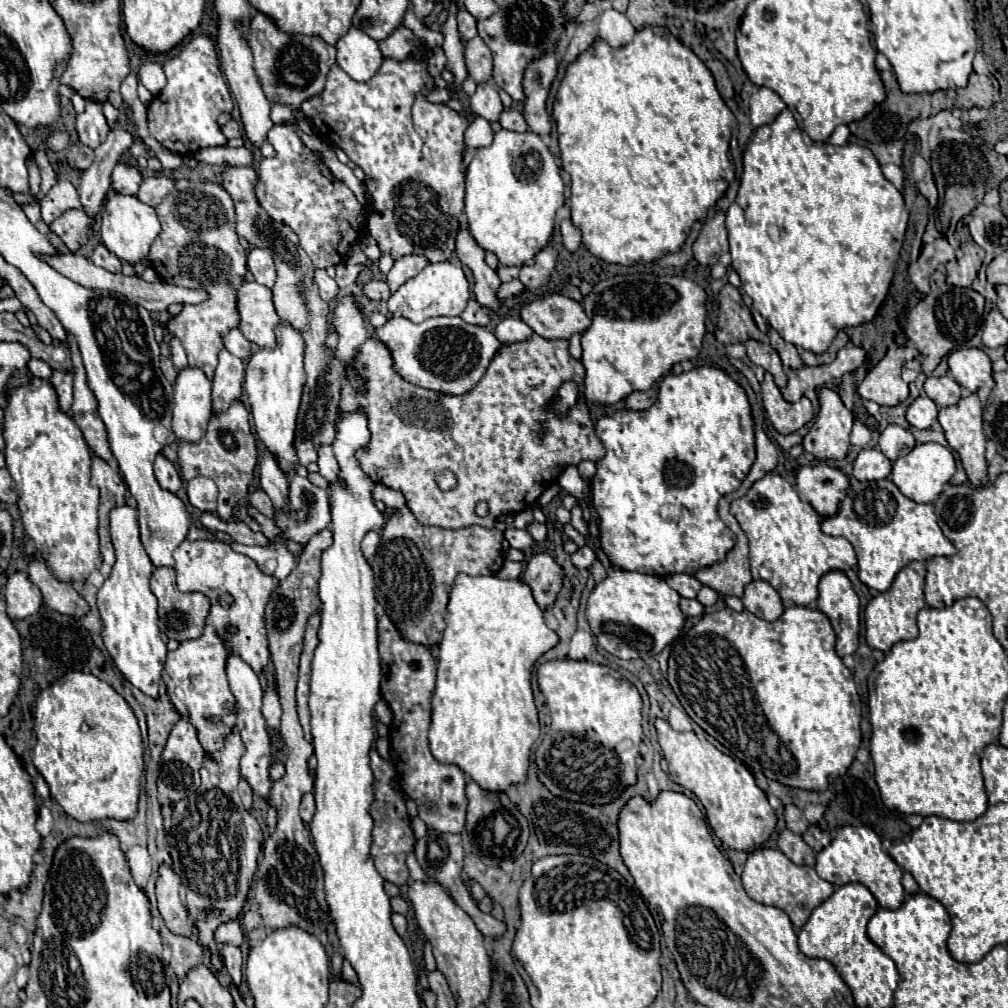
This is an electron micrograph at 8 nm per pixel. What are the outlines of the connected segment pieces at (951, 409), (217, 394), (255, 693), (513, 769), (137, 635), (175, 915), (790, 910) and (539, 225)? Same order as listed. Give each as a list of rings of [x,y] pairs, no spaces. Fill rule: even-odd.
[[[969,395],[969,397],[961,397],[959,403],[949,405],[949,407],[941,407],[939,409],[939,423],[945,431],[947,443],[951,445],[951,449],[955,449],[961,457],[963,469],[969,477],[969,483],[973,487],[983,487],[987,483],[987,463],[985,463],[985,433],[983,433],[983,419],[981,419],[981,403],[977,399],[977,395]]]
[[[229,351],[219,353],[219,365],[213,377],[213,411],[223,413],[229,409],[231,401],[241,397],[241,383],[245,375],[245,365],[239,357]]]
[[[229,655],[229,659],[227,659],[227,679],[229,679],[233,695],[237,697],[237,713],[239,713],[237,729],[241,733],[241,739],[243,739],[243,745],[245,745],[245,753],[241,755],[241,777],[251,785],[253,793],[257,793],[259,797],[269,801],[269,791],[271,791],[271,785],[273,785],[271,775],[269,775],[273,737],[267,731],[267,723],[265,723],[263,711],[261,711],[263,689],[261,689],[259,677],[237,655]]]
[[[459,575],[449,597],[447,605],[447,627],[443,631],[443,639],[439,643],[439,659],[437,659],[437,687],[433,693],[433,715],[431,715],[431,729],[429,729],[429,745],[431,753],[439,763],[453,763],[459,769],[463,769],[465,775],[469,775],[471,781],[475,781],[483,789],[499,791],[505,793],[511,785],[525,783],[527,781],[527,771],[529,771],[529,757],[531,757],[531,747],[539,737],[539,719],[537,719],[537,707],[533,701],[533,691],[531,691],[531,667],[551,647],[555,647],[559,641],[557,633],[551,631],[545,621],[543,621],[543,611],[537,607],[533,601],[531,589],[521,583],[519,579],[497,579],[497,577],[469,577],[469,575]]]
[[[117,505],[111,511],[111,539],[117,561],[113,565],[113,573],[109,579],[105,579],[97,593],[97,607],[105,625],[103,641],[115,665],[131,681],[131,685],[149,697],[157,697],[157,683],[165,665],[167,647],[157,627],[157,599],[149,589],[149,579],[155,567],[151,565],[151,559],[139,541],[139,521],[137,509],[133,505]]]
[[[163,863],[159,867],[159,877],[155,885],[157,885],[159,911],[161,911],[161,917],[165,919],[165,925],[177,935],[191,937],[191,925],[187,923],[187,913],[179,895],[181,891],[179,875],[169,865]]]
[[[755,849],[747,857],[741,877],[743,877],[745,891],[753,901],[783,909],[789,915],[795,929],[801,929],[807,917],[813,913],[813,909],[823,901],[827,901],[827,897],[831,897],[835,889],[829,881],[821,879],[813,867],[795,865],[779,849]]]
[[[501,129],[495,133],[495,139],[489,147],[477,149],[475,157],[467,167],[467,189],[465,189],[465,215],[469,221],[469,231],[477,245],[497,255],[499,265],[531,265],[535,261],[535,253],[545,249],[555,231],[555,215],[565,203],[565,185],[555,163],[555,157],[541,141],[541,137],[533,131],[515,133]]]

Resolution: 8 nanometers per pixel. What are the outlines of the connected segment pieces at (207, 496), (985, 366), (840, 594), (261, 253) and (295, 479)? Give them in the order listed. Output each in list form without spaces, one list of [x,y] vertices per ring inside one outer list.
[[[193,477],[187,483],[187,497],[193,507],[199,511],[209,511],[215,513],[217,507],[217,485],[209,477]]]
[[[955,349],[949,353],[949,371],[955,381],[969,389],[977,391],[979,387],[995,387],[991,359],[983,349]]]
[[[829,571],[819,581],[819,611],[825,613],[837,633],[837,655],[853,655],[859,637],[859,597],[841,571]]]
[[[253,247],[249,251],[247,267],[249,267],[249,271],[251,271],[251,275],[255,277],[257,283],[261,283],[265,287],[273,287],[275,285],[275,275],[277,275],[275,263],[273,263],[273,257],[265,249]]]
[[[293,475],[289,481],[289,509],[279,513],[275,511],[275,521],[283,529],[283,535],[305,545],[315,533],[323,531],[331,523],[331,513],[329,513],[329,495],[327,491],[315,487],[309,479]]]

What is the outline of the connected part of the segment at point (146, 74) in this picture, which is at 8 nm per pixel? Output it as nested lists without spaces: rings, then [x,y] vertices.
[[[143,63],[139,69],[139,81],[155,95],[159,93],[159,89],[163,89],[163,85],[167,83],[165,75],[161,73],[161,65],[157,63]]]

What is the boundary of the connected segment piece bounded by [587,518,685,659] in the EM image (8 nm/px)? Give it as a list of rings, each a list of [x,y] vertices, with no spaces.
[[[592,518],[589,532],[597,558],[607,570],[607,577],[597,583],[587,601],[587,621],[597,637],[597,645],[619,659],[649,659],[659,655],[685,625],[685,615],[679,609],[679,593],[675,593],[663,577],[615,569],[601,548],[599,529]]]

